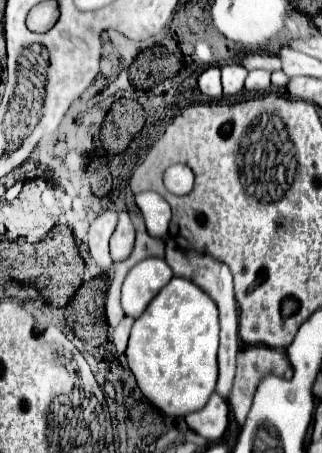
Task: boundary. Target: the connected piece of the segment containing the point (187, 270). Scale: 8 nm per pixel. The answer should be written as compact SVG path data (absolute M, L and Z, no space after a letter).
M166 241L166 263L170 265L170 269L174 271L176 277L190 279L202 291L206 291L210 295L210 299L216 303L218 311L220 311L220 351L218 351L220 377L218 377L216 393L222 399L228 399L230 389L232 389L232 381L234 381L236 351L238 351L238 313L236 313L236 299L234 299L234 291L232 291L232 273L230 273L230 269L224 263L216 261L214 257L180 251L180 249L176 249L176 245L172 241Z

